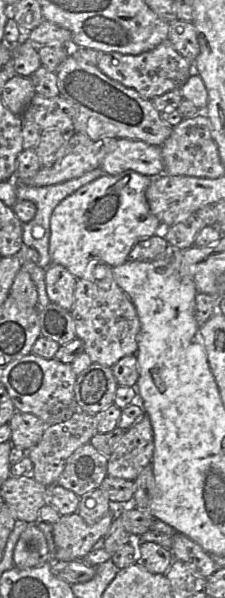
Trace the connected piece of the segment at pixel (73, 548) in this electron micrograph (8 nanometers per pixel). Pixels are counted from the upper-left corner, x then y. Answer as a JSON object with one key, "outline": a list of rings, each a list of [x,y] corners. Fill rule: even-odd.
{"outline":[[[109,511],[97,523],[89,525],[78,512],[62,515],[52,525],[55,543],[54,560],[70,562],[84,559],[96,542],[106,535],[114,519],[114,513]]]}

